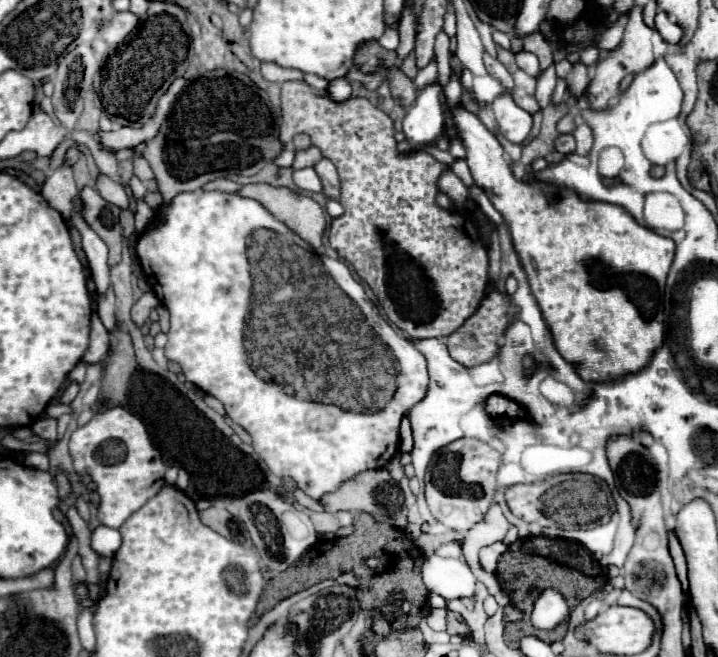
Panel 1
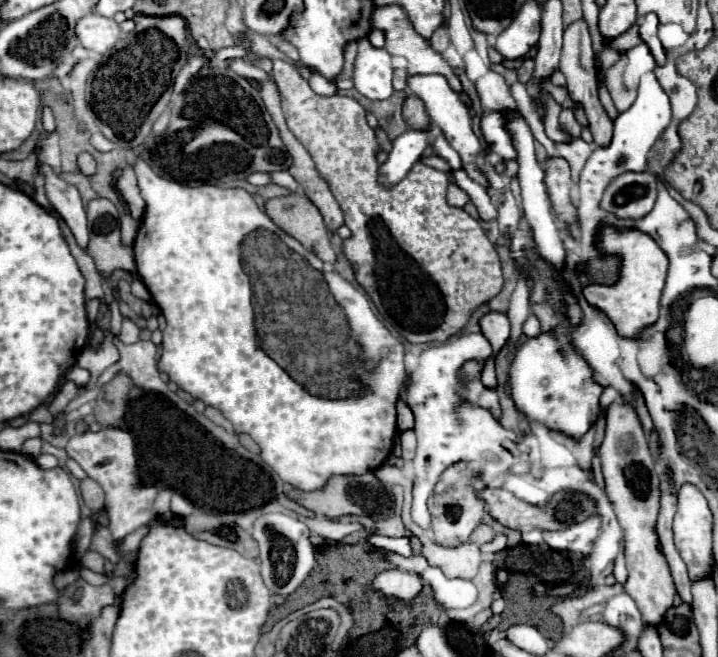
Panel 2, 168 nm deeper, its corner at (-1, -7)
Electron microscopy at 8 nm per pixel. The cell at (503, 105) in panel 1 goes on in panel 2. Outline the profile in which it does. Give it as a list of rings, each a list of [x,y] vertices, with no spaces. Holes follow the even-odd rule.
[[[491,111],[481,117],[481,131],[485,141],[491,145],[495,153],[499,153],[505,161],[515,159],[517,151],[513,139],[507,131],[507,117],[501,111]]]

